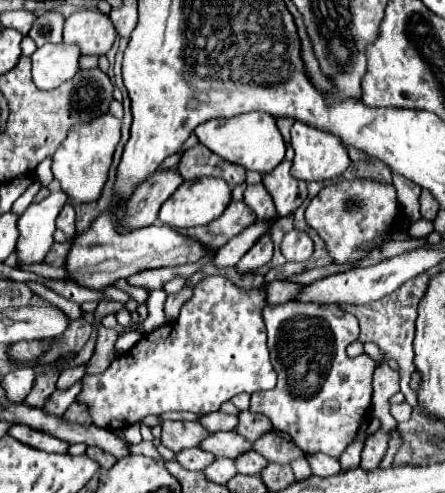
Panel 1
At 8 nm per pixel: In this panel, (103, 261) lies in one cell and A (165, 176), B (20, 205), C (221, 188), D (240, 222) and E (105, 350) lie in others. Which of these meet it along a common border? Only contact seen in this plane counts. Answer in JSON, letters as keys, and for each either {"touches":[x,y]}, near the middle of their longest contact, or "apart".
{"A":{"touches":[143,227]},"B":"apart","C":{"touches":[166,224]},"D":{"touches":[194,238]},"E":"apart"}

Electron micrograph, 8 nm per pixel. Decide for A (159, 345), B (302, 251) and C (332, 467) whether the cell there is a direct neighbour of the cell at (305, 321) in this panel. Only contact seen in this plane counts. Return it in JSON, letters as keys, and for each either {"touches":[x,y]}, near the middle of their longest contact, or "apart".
{"A":{"touches":[269,354]},"B":"apart","C":{"touches":[322,452]}}

